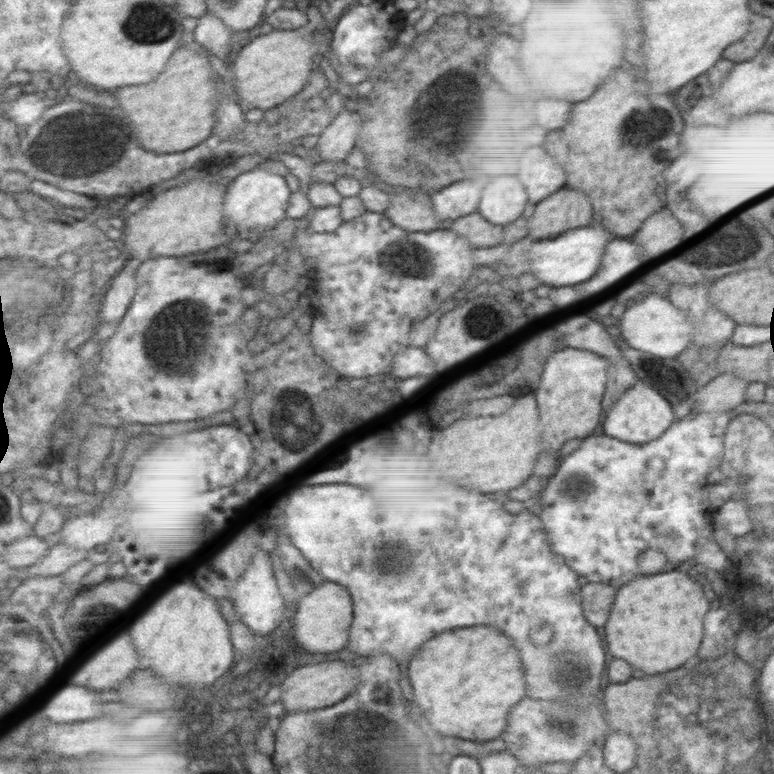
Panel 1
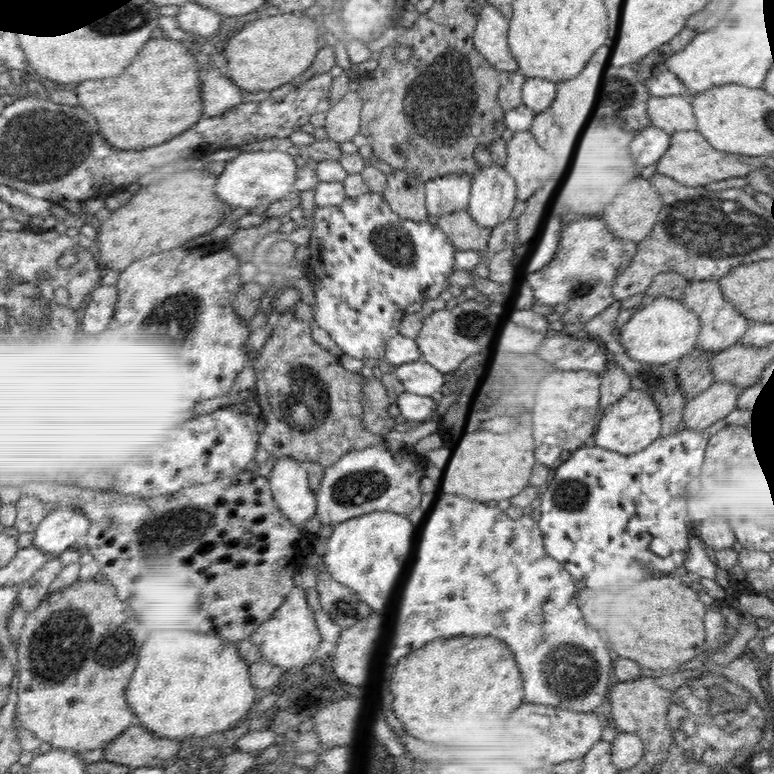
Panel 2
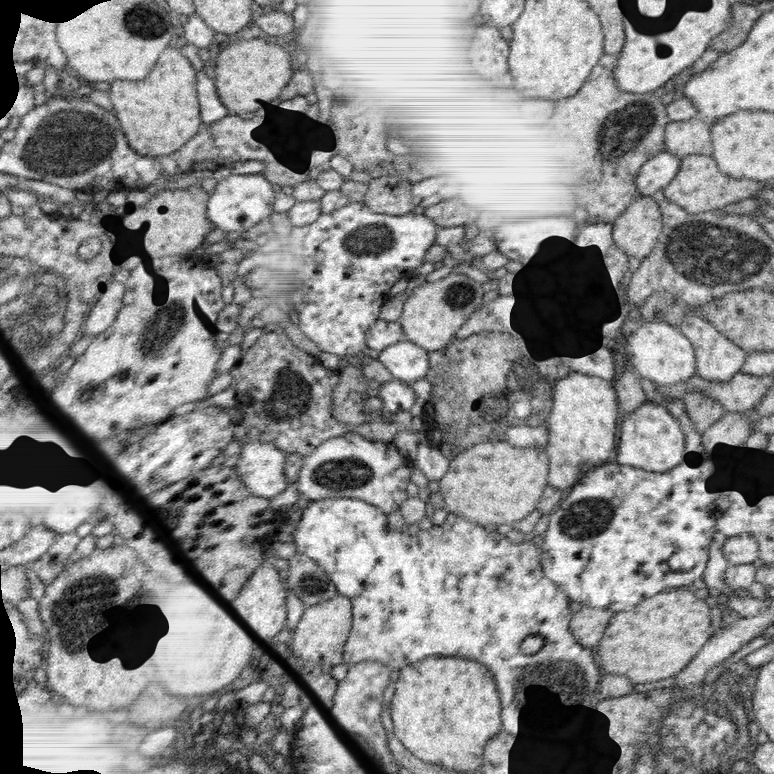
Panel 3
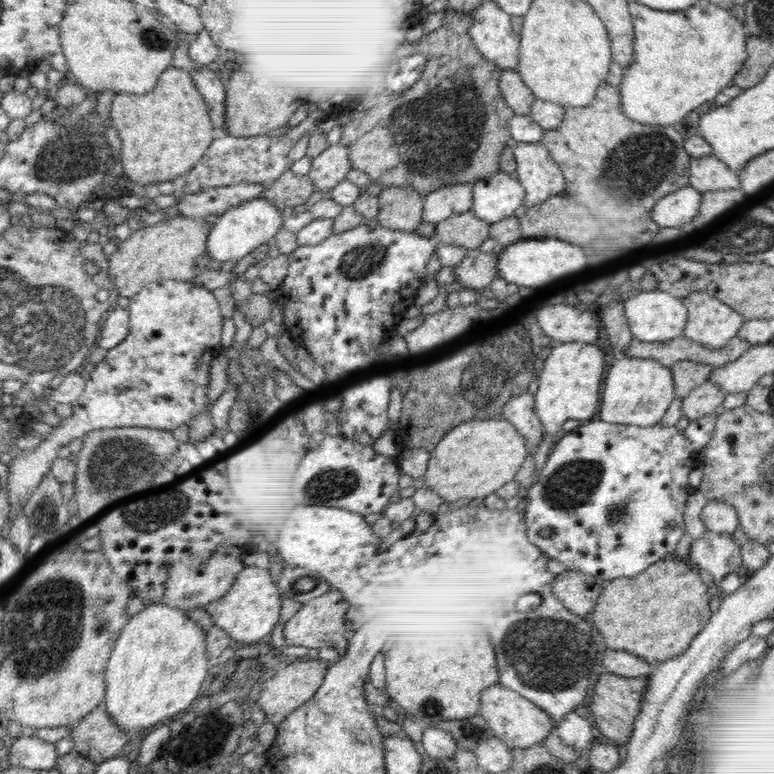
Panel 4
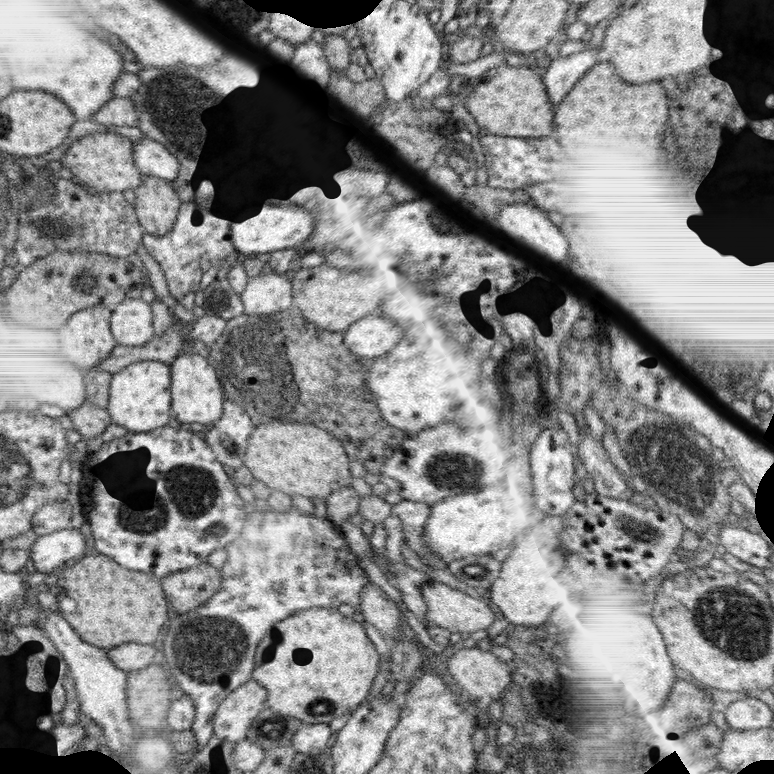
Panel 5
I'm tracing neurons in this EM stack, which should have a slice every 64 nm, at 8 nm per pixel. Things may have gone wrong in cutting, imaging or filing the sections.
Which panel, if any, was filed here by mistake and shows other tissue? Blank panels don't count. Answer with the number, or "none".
none

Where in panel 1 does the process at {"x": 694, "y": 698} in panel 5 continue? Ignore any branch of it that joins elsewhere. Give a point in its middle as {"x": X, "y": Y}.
{"x": 148, "y": 690}

